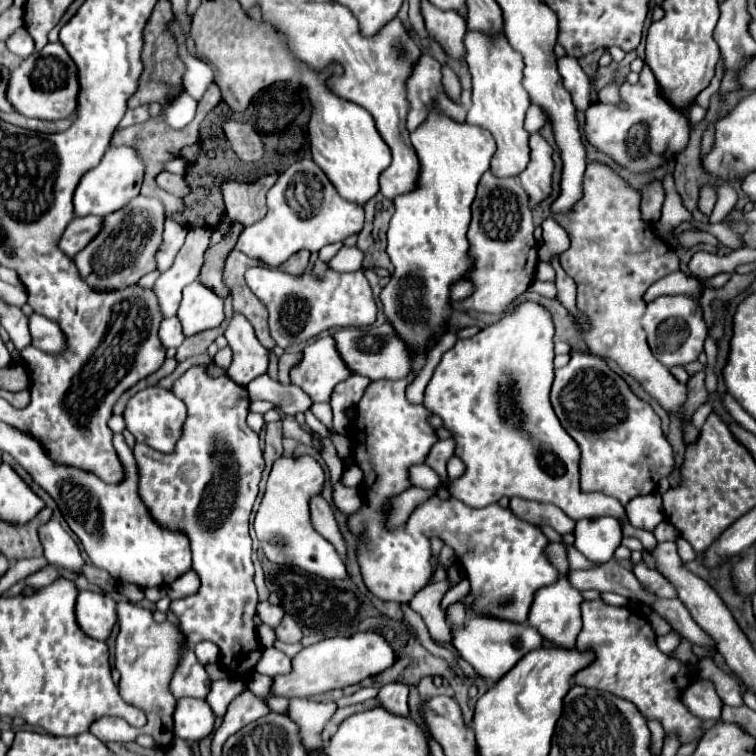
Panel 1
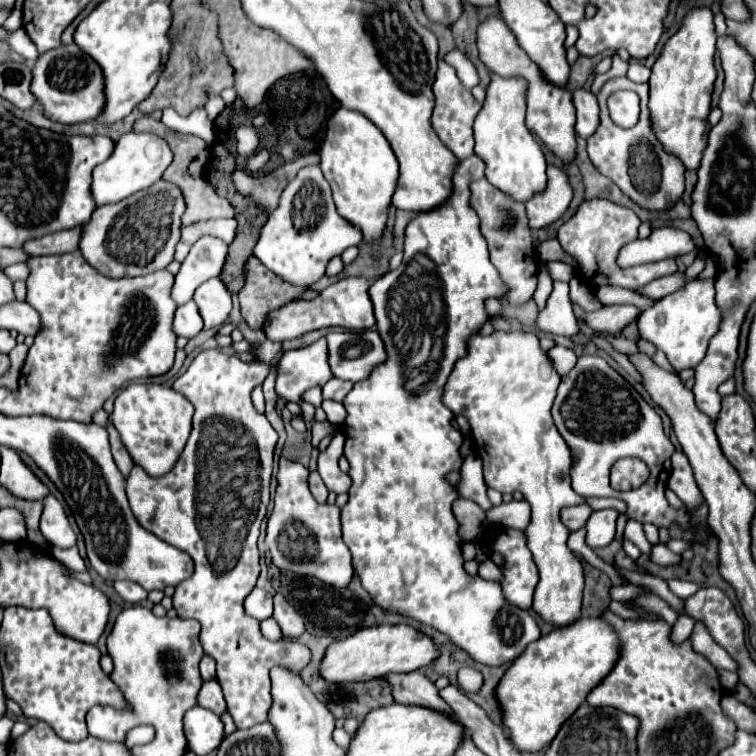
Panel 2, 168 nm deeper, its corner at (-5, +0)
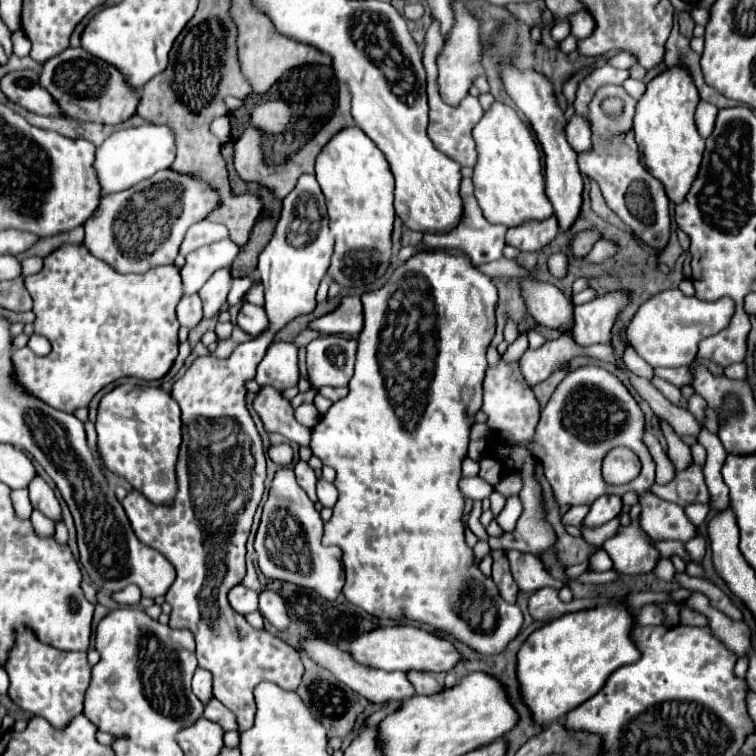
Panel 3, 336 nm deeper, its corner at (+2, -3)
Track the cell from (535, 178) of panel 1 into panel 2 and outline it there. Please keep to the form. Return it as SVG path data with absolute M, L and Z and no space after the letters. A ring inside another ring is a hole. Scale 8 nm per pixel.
M547 165L547 187L525 203L529 227L539 229L557 221L569 207L571 197L573 191L571 185L567 183L565 171L561 167Z

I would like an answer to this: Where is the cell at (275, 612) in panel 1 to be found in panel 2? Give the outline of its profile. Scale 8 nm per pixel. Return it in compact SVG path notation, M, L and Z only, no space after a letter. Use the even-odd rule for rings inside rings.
M255 589L245 599L245 613L259 619L259 621L269 619L273 615L273 597L263 589Z

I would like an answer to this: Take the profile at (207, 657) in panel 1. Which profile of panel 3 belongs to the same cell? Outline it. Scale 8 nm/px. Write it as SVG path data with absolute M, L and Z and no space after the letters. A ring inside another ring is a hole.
M198 668L194 678L192 678L192 690L204 704L208 700L212 700L214 698L214 694L212 694L212 674L208 670Z

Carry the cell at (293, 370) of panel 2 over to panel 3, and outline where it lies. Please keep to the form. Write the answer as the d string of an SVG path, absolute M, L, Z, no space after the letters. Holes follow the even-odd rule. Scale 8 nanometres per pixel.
M274 342L256 370L256 382L268 384L278 390L296 386L298 382L298 358L292 342Z

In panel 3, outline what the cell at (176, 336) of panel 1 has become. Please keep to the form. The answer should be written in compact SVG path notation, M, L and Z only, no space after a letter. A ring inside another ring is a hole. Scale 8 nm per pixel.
M198 294L182 296L176 312L178 312L180 326L194 328L202 320L202 300L200 300L200 296Z

